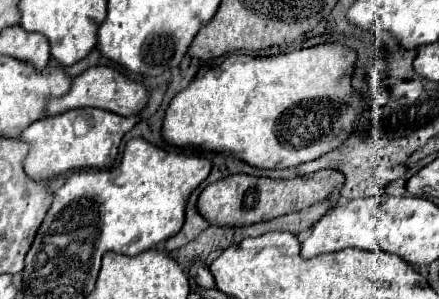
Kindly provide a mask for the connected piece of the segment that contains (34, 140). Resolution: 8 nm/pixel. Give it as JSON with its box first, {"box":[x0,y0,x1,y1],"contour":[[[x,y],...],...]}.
{"box":[21,108,139,180],"contour":[[[99,108],[69,110],[61,116],[49,116],[37,120],[21,132],[21,140],[29,144],[29,152],[23,162],[25,174],[33,180],[49,180],[59,174],[65,174],[67,170],[111,168],[117,158],[123,134],[129,132],[137,122],[139,122],[137,114],[117,116],[113,112],[105,112]]]}

